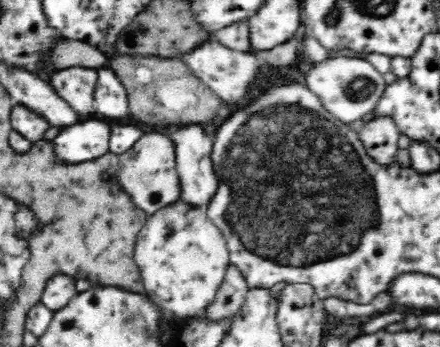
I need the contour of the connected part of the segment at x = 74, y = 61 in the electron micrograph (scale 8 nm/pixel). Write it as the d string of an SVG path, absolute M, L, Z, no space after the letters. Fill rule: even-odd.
M65 37L52 53L50 65L62 70L68 67L100 68L108 63L106 55L96 47L79 40Z

